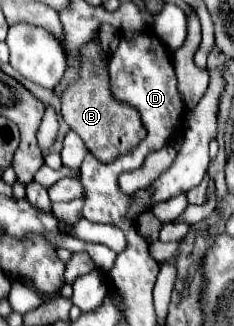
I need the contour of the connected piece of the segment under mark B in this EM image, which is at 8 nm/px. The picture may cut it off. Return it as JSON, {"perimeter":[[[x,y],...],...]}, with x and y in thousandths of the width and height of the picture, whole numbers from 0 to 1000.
{"perimeter":[[[406,110],[389,135],[363,135],[329,166],[338,166],[338,202],[346,202],[338,239],[312,258],[295,258],[261,288],[261,362],[295,380],[312,405],[338,411],[372,460],[406,472],[423,497],[466,503],[500,479],[538,472],[538,460],[585,451],[628,405],[594,368],[594,350],[560,325],[474,294],[466,221],[457,221],[466,172],[449,172],[449,160],[432,153],[423,117]]]}

